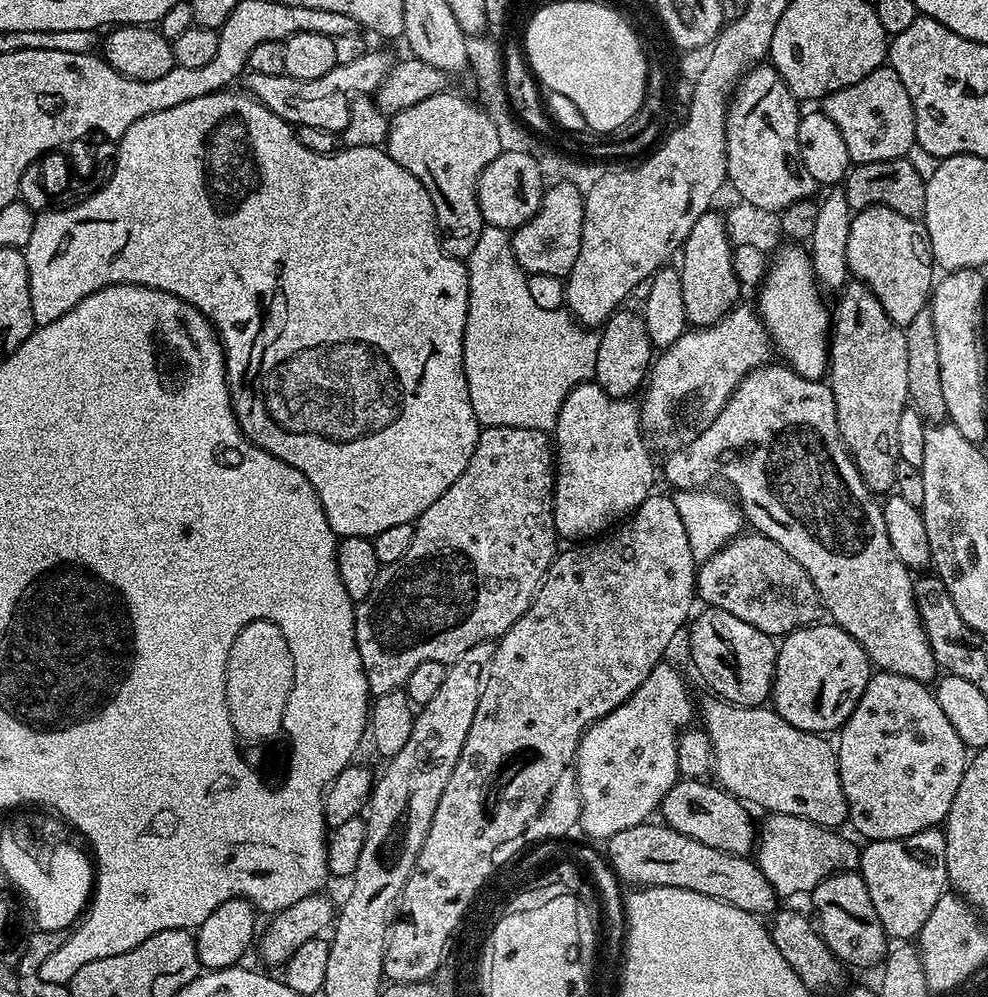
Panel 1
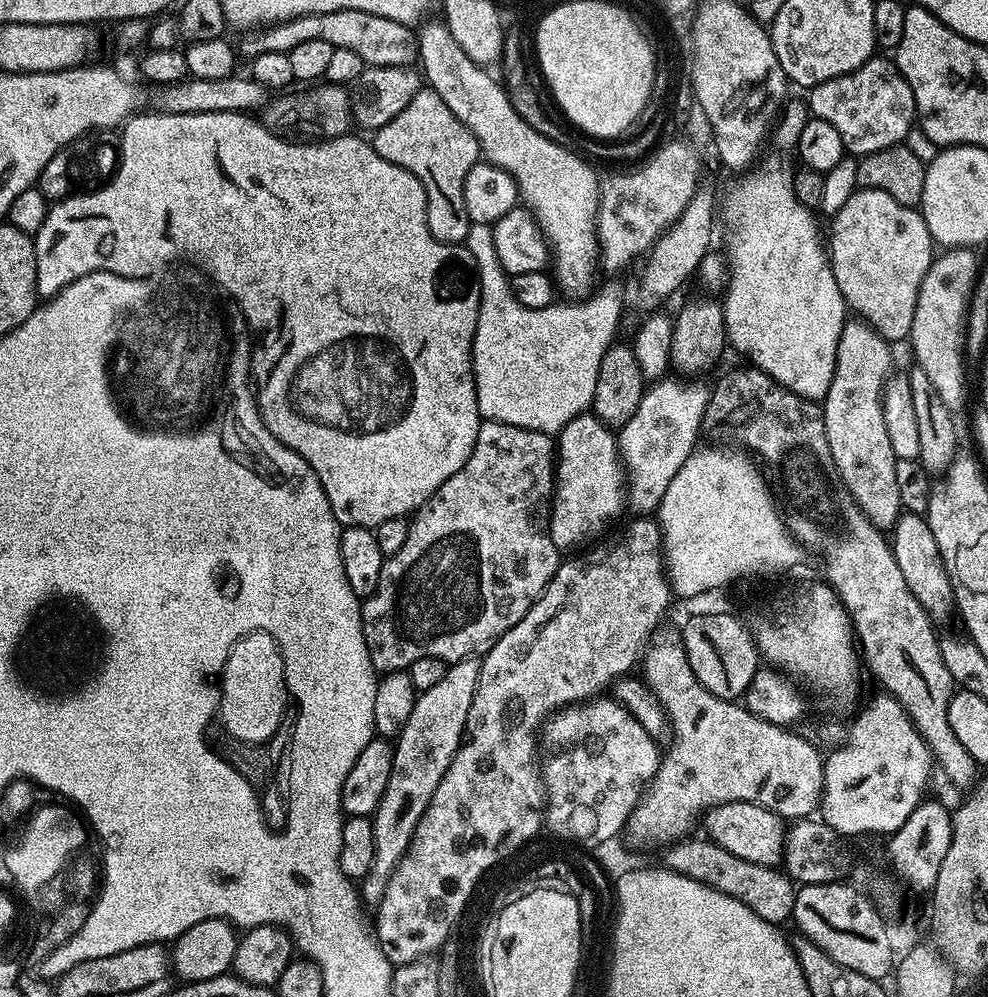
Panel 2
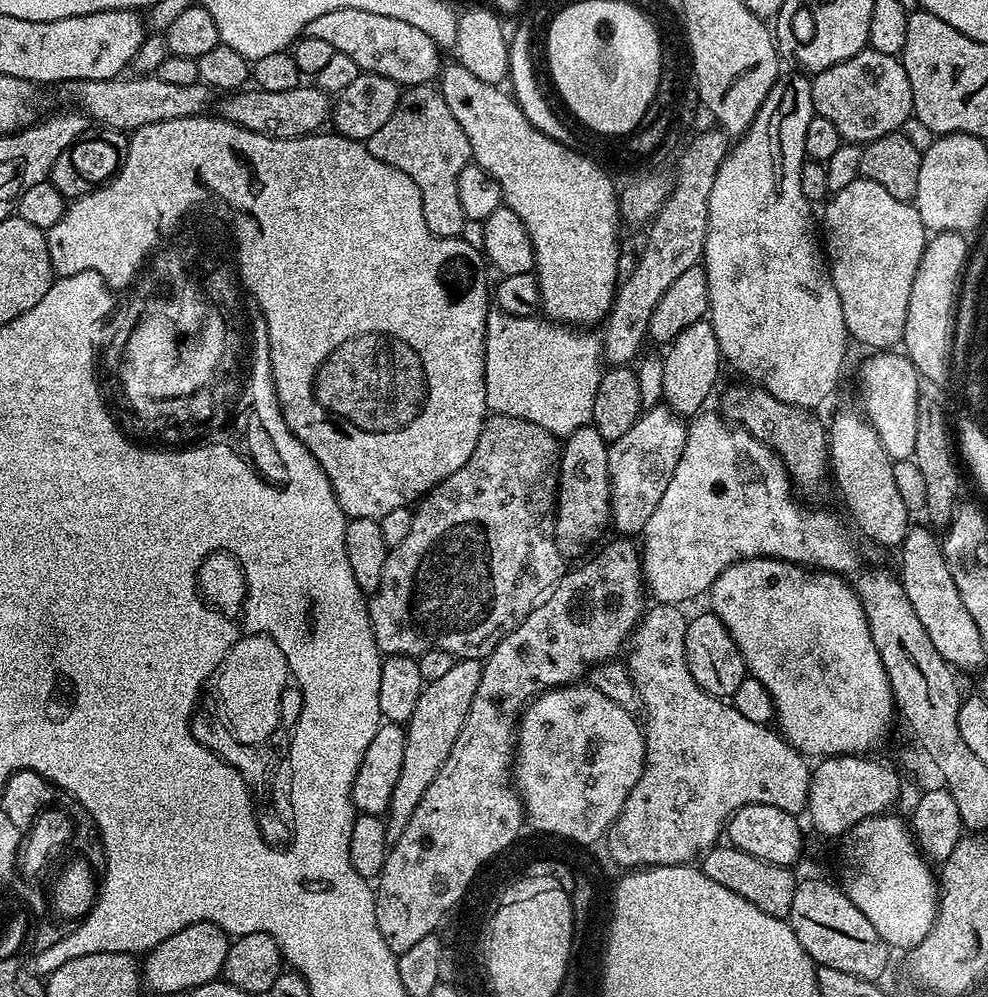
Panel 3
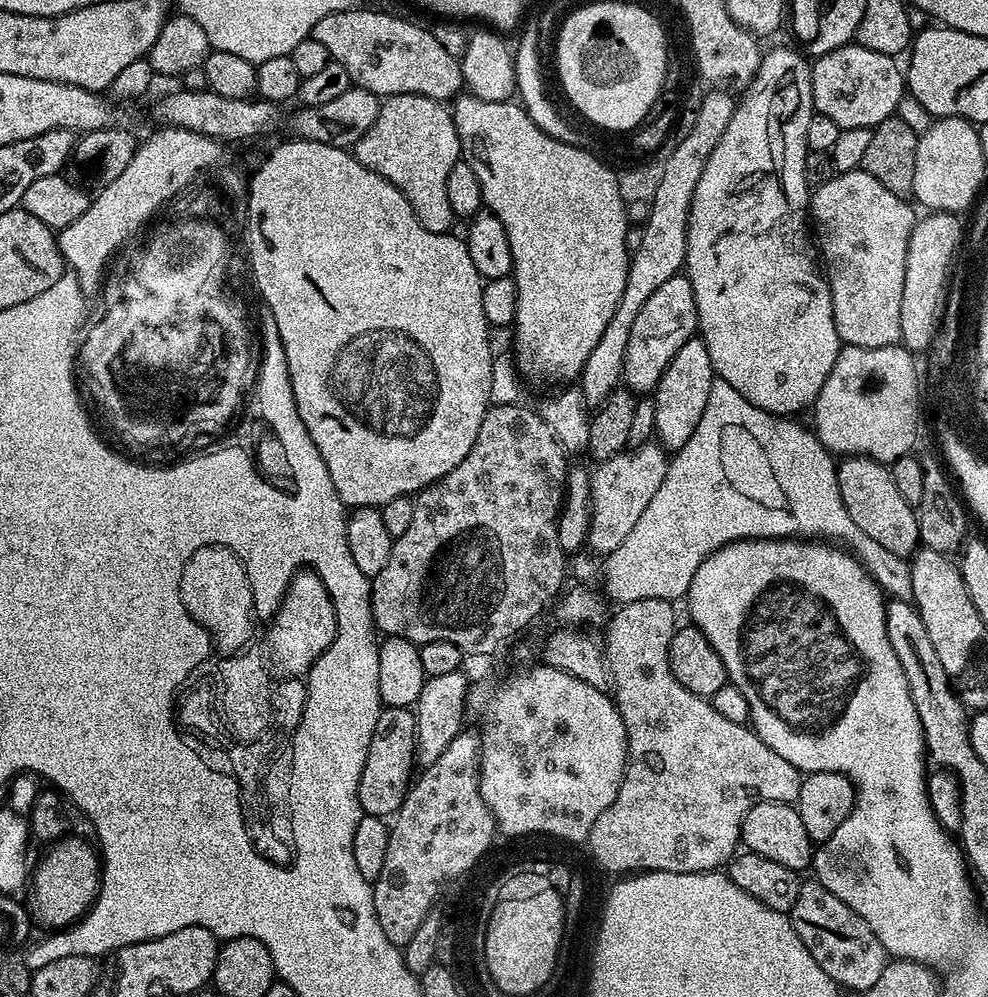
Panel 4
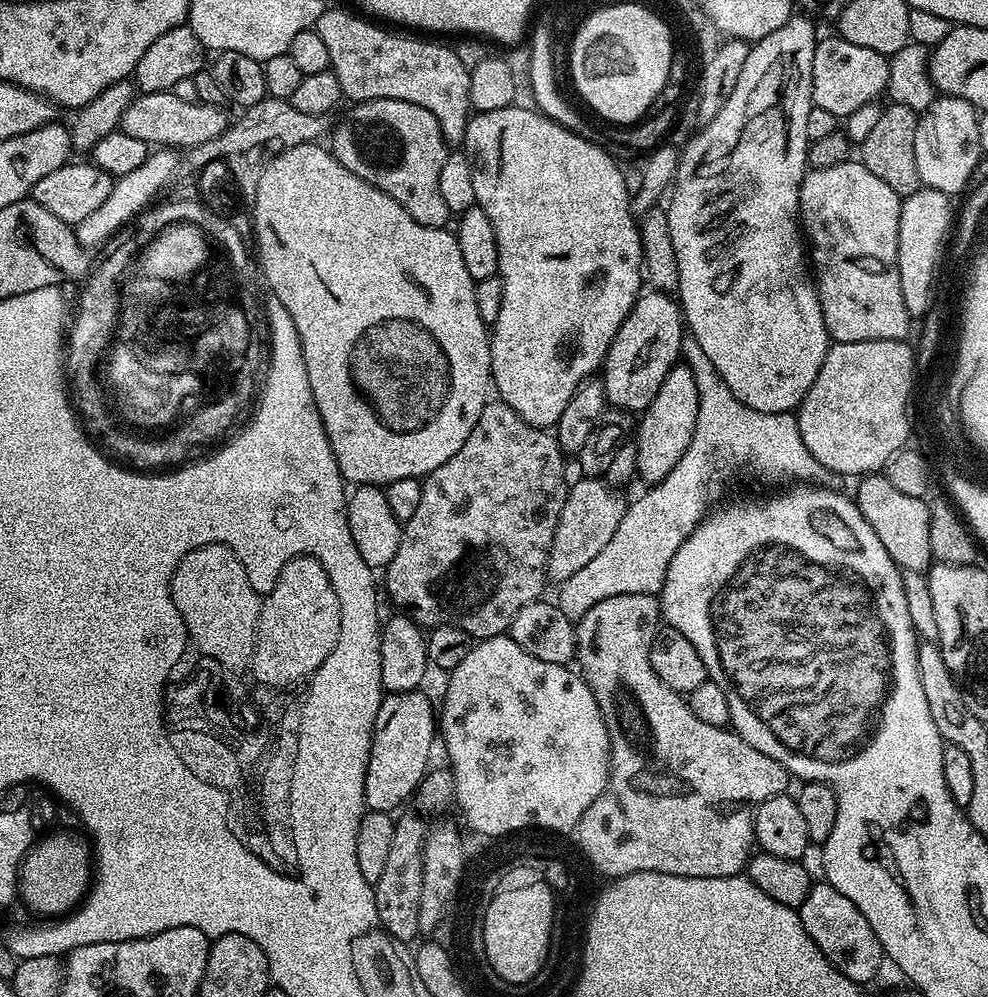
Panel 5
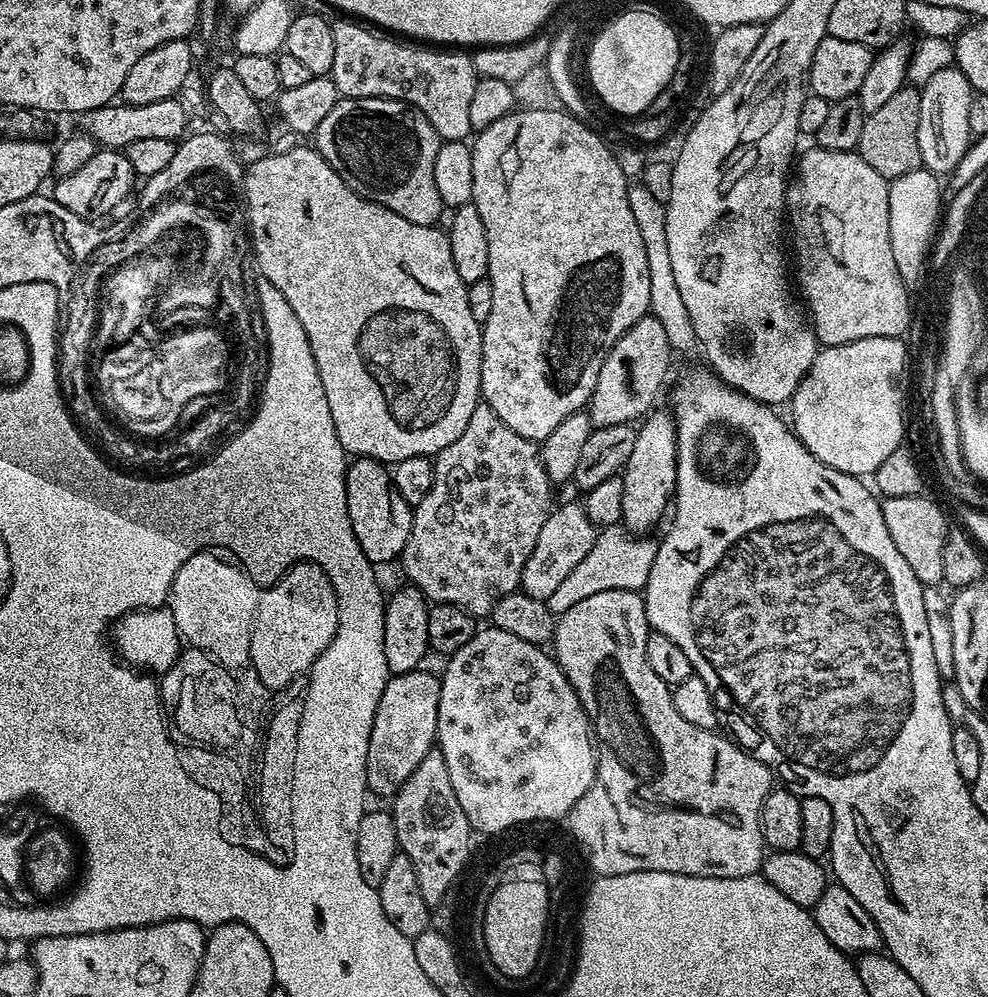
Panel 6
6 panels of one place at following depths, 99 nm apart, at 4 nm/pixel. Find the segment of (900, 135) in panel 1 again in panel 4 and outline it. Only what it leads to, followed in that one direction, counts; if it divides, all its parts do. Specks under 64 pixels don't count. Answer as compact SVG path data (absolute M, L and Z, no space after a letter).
M855 42L815 57L810 64L813 109L819 115L830 118L830 122L834 122L842 130L845 128L877 128L882 121L893 119L897 115L900 103L906 95L906 76L901 65L899 68L896 63L893 57L878 54L878 50L866 50L866 46Z

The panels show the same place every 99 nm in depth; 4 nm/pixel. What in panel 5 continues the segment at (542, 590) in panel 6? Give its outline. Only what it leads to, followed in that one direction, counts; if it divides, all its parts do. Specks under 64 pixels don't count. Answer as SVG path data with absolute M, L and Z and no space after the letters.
M586 478L569 487L560 521L554 530L552 551L548 554L548 574L553 581L563 582L570 574L578 574L578 570L582 570L582 566L591 562L606 547L606 542L614 538L614 530L618 530L626 507L626 500L619 494L600 478Z

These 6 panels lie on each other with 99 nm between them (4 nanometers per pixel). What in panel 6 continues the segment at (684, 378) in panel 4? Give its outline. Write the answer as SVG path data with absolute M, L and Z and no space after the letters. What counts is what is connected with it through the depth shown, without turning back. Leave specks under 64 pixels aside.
M653 410L643 417L622 477L623 527L633 534L651 533L648 531L663 518L664 511L666 516L676 495L676 421L671 411Z

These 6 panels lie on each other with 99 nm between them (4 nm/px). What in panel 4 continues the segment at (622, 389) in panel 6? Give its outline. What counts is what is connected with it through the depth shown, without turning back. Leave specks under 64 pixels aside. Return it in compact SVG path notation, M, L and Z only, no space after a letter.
M677 274L667 282L662 282L650 298L646 298L646 306L638 310L638 318L634 318L634 326L630 329L630 342L626 342L626 358L624 359L623 383L633 394L648 394L655 389L668 368L668 364L682 350L682 346L697 335L696 303L694 302L694 286L687 275Z

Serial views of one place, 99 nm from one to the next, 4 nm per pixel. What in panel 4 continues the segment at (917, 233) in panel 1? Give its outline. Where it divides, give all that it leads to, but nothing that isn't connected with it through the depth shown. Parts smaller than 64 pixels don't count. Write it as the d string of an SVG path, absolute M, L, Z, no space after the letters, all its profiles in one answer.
M863 170L841 172L811 193L810 220L814 225L819 255L826 265L826 279L834 306L834 324L845 345L877 348L901 343L900 319L902 288L906 282L906 256L910 234L918 219L917 213L912 213L913 205L908 203L907 199L890 194L890 190L886 190L878 178Z

